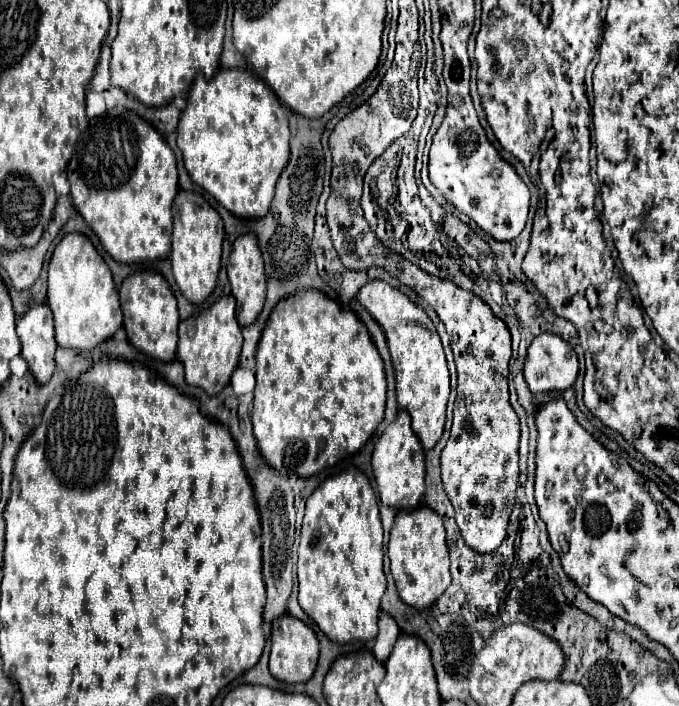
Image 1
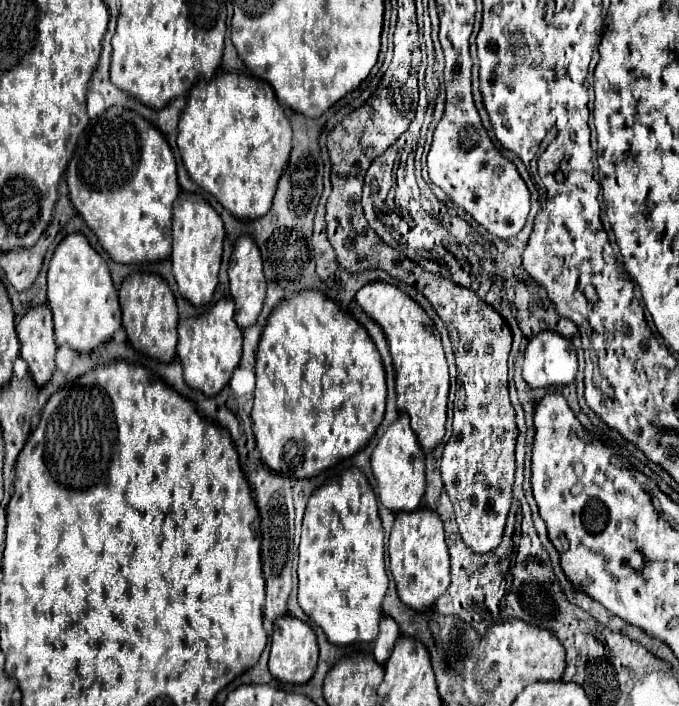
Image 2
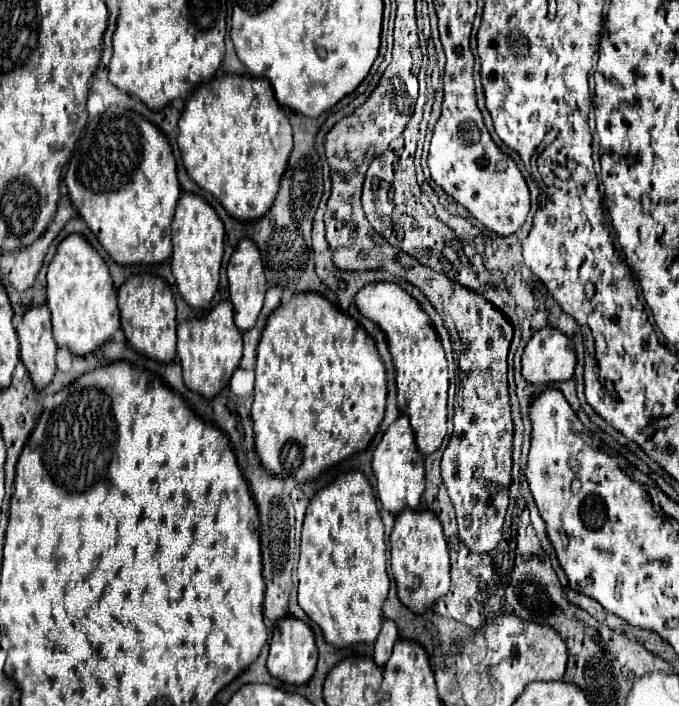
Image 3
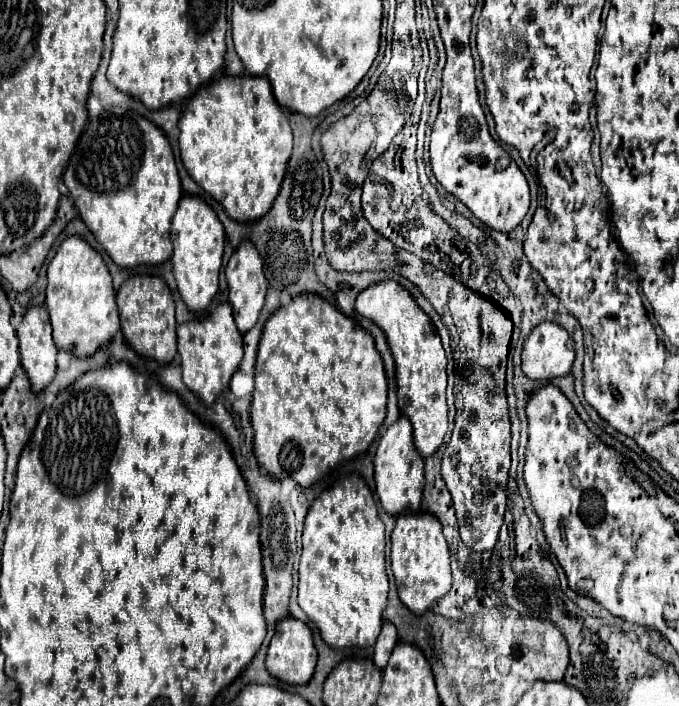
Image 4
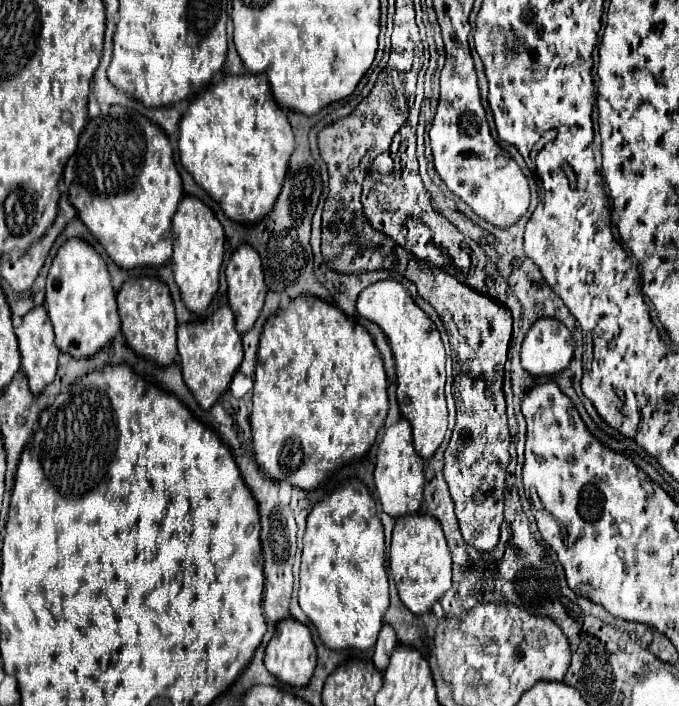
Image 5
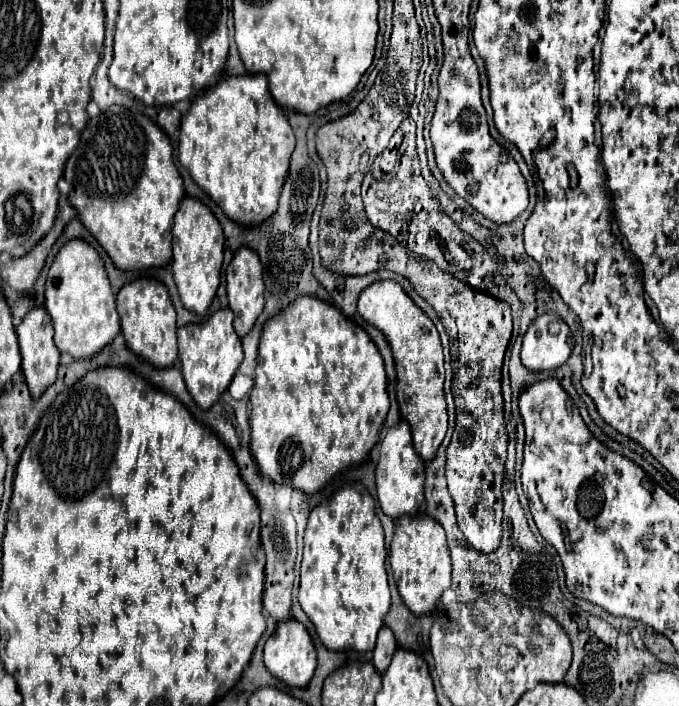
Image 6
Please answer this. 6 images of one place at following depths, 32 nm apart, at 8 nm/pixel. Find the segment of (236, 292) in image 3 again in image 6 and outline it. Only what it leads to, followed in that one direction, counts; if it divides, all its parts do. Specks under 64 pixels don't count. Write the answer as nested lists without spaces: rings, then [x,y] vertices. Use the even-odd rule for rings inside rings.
[[[240,248],[226,268],[226,292],[234,312],[234,328],[244,338],[264,310],[262,264],[250,248]]]

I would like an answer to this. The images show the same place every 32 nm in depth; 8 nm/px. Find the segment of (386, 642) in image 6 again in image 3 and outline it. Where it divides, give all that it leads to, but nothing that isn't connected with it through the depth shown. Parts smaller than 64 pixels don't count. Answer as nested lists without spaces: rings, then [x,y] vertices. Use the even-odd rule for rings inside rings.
[[[392,620],[382,622],[382,632],[374,644],[374,662],[382,668],[388,662],[388,656],[392,654],[392,648],[398,640],[398,628]]]

